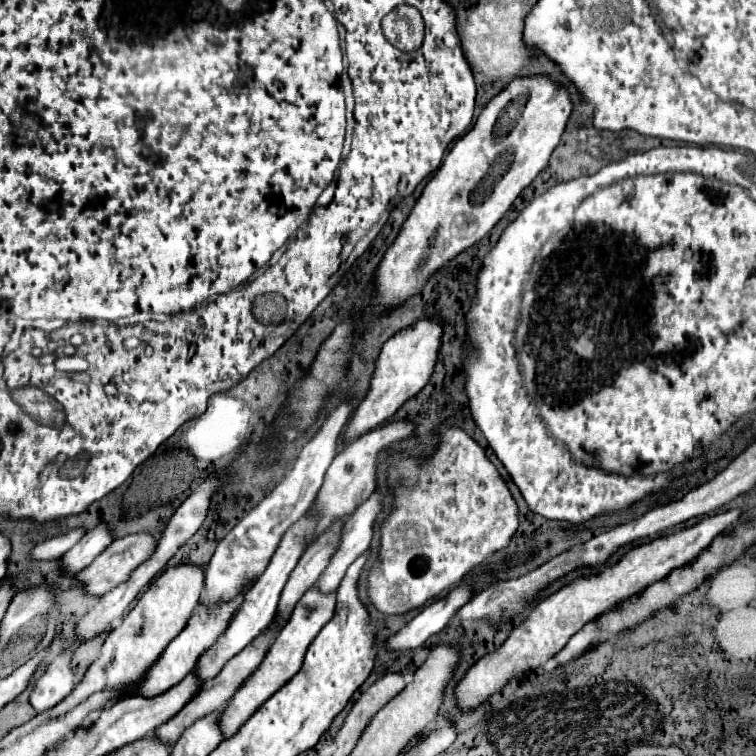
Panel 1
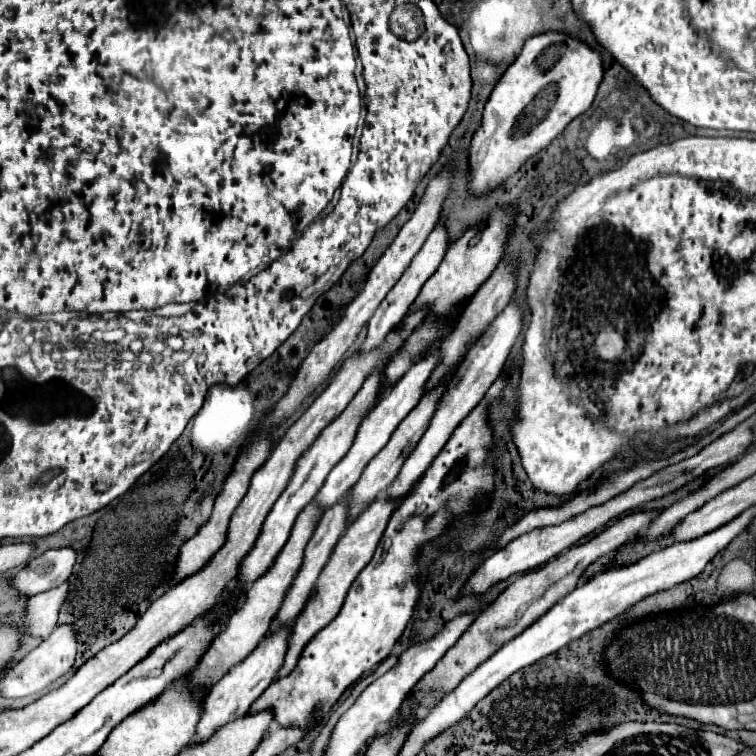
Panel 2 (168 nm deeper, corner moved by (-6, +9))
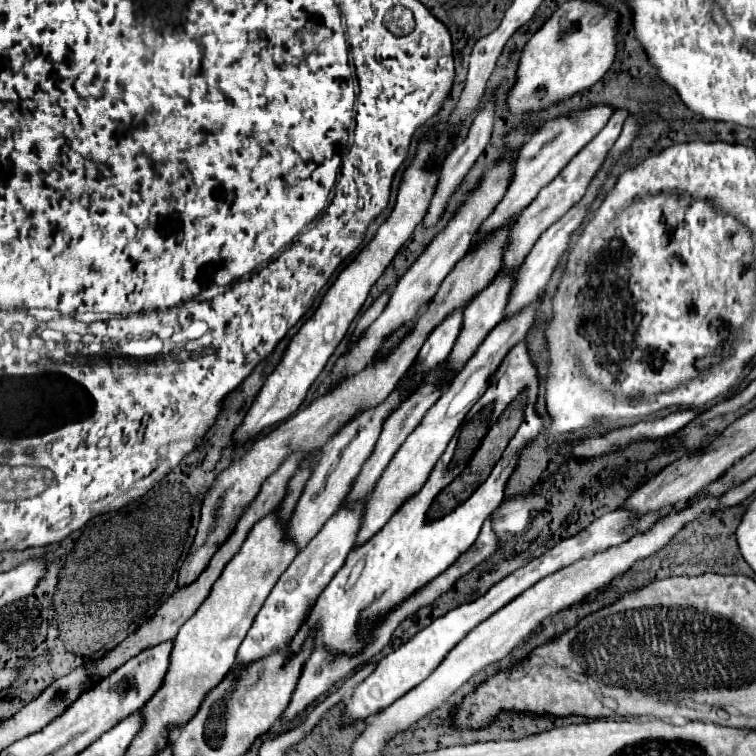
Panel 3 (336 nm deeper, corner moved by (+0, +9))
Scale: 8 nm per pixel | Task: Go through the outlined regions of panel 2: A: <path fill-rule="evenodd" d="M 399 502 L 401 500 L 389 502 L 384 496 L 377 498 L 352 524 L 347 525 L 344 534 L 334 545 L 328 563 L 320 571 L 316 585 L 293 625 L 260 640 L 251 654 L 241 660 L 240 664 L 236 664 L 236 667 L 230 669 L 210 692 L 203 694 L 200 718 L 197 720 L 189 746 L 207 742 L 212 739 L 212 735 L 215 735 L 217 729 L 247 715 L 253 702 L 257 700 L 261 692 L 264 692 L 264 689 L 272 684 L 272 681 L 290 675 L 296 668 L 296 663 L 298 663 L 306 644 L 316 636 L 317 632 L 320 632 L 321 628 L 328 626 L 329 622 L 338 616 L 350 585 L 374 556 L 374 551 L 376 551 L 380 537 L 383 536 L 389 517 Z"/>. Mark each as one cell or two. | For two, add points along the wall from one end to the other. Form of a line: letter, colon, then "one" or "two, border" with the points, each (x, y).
A: two, border (290, 626), (290, 635), (287, 639), (284, 659), (275, 679)

